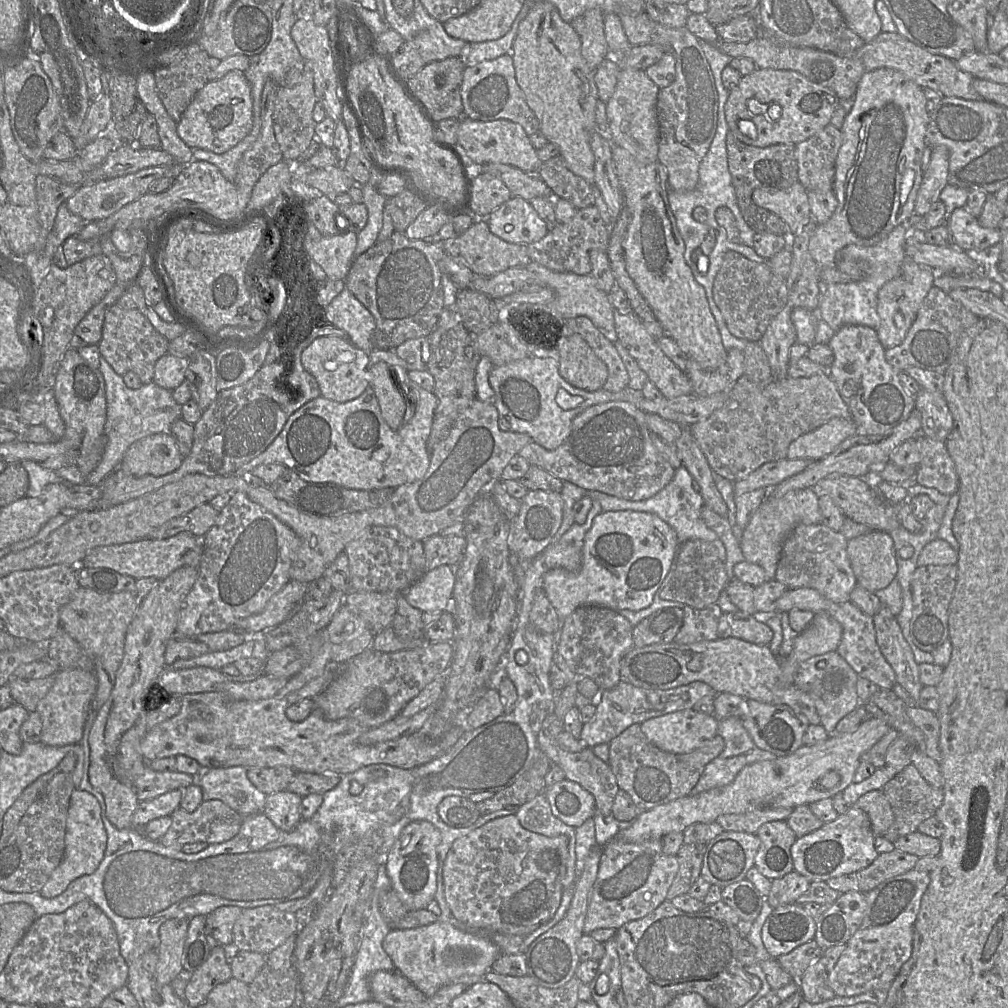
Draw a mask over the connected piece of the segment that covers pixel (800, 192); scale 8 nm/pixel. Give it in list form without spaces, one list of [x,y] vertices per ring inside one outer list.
[[[799,182],[782,190],[756,189],[752,200],[757,206],[780,216],[792,234],[811,218],[807,191]]]

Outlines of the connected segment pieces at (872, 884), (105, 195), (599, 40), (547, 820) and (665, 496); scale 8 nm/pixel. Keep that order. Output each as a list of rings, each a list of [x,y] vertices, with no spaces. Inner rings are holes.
[[[897,849],[880,853],[869,866],[857,872],[859,891],[867,893],[887,879],[913,869],[918,859],[916,855]]]
[[[156,166],[139,170],[135,173],[108,180],[98,180],[95,183],[85,183],[66,201],[68,210],[81,217],[85,222],[106,219],[125,205],[148,193],[148,188],[154,181],[168,176],[174,176],[179,166]]]
[[[590,9],[570,23],[579,36],[581,55],[592,70],[595,70],[608,55],[603,15],[600,9]]]
[[[544,793],[520,806],[515,816],[525,830],[551,838],[565,836],[569,839],[569,846],[571,843],[571,849],[575,849],[575,828],[552,815]]]
[[[683,465],[675,470],[673,478],[663,489],[646,500],[629,501],[597,491],[588,491],[587,496],[600,502],[602,512],[633,510],[656,514],[675,530],[679,544],[690,539],[704,540],[717,548],[719,559],[726,558],[723,543],[717,534],[705,524],[701,516],[701,510],[705,503],[699,492],[699,487]]]

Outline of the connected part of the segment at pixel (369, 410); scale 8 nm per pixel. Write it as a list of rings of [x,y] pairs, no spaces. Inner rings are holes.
[[[373,350],[368,353],[368,357],[368,369],[379,362],[388,364],[392,377],[397,376],[399,386],[405,391],[411,404],[415,404],[413,415],[398,430],[392,430],[384,421],[371,384],[360,397],[344,403],[319,396],[295,411],[274,441],[261,454],[238,468],[234,475],[249,475],[254,468],[260,465],[278,463],[296,472],[303,481],[332,483],[356,490],[395,489],[421,479],[430,465],[427,441],[431,433],[438,399],[433,392],[424,390],[408,378],[408,371],[394,350]]]

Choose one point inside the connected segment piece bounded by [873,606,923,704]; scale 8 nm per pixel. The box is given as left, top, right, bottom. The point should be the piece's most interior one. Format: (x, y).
(893, 646)

